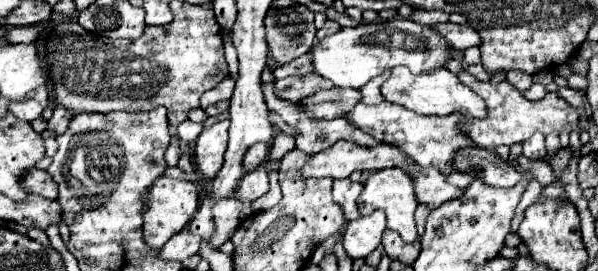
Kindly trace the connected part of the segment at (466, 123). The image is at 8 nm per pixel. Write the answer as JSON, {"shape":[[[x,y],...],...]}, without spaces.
{"shape":[[[462,70],[458,74],[458,78],[464,78],[464,84],[470,86],[480,98],[486,100],[488,106],[488,116],[482,120],[474,120],[464,116],[460,122],[460,128],[466,132],[466,136],[478,146],[478,148],[486,148],[486,150],[494,150],[500,144],[514,144],[514,142],[524,142],[526,138],[530,138],[534,132],[542,132],[544,136],[550,132],[560,134],[562,130],[572,132],[574,128],[578,128],[578,112],[566,104],[556,92],[548,92],[542,100],[528,100],[522,92],[518,92],[508,80],[492,84],[492,82],[480,82],[478,78],[474,78],[468,70]]]}

